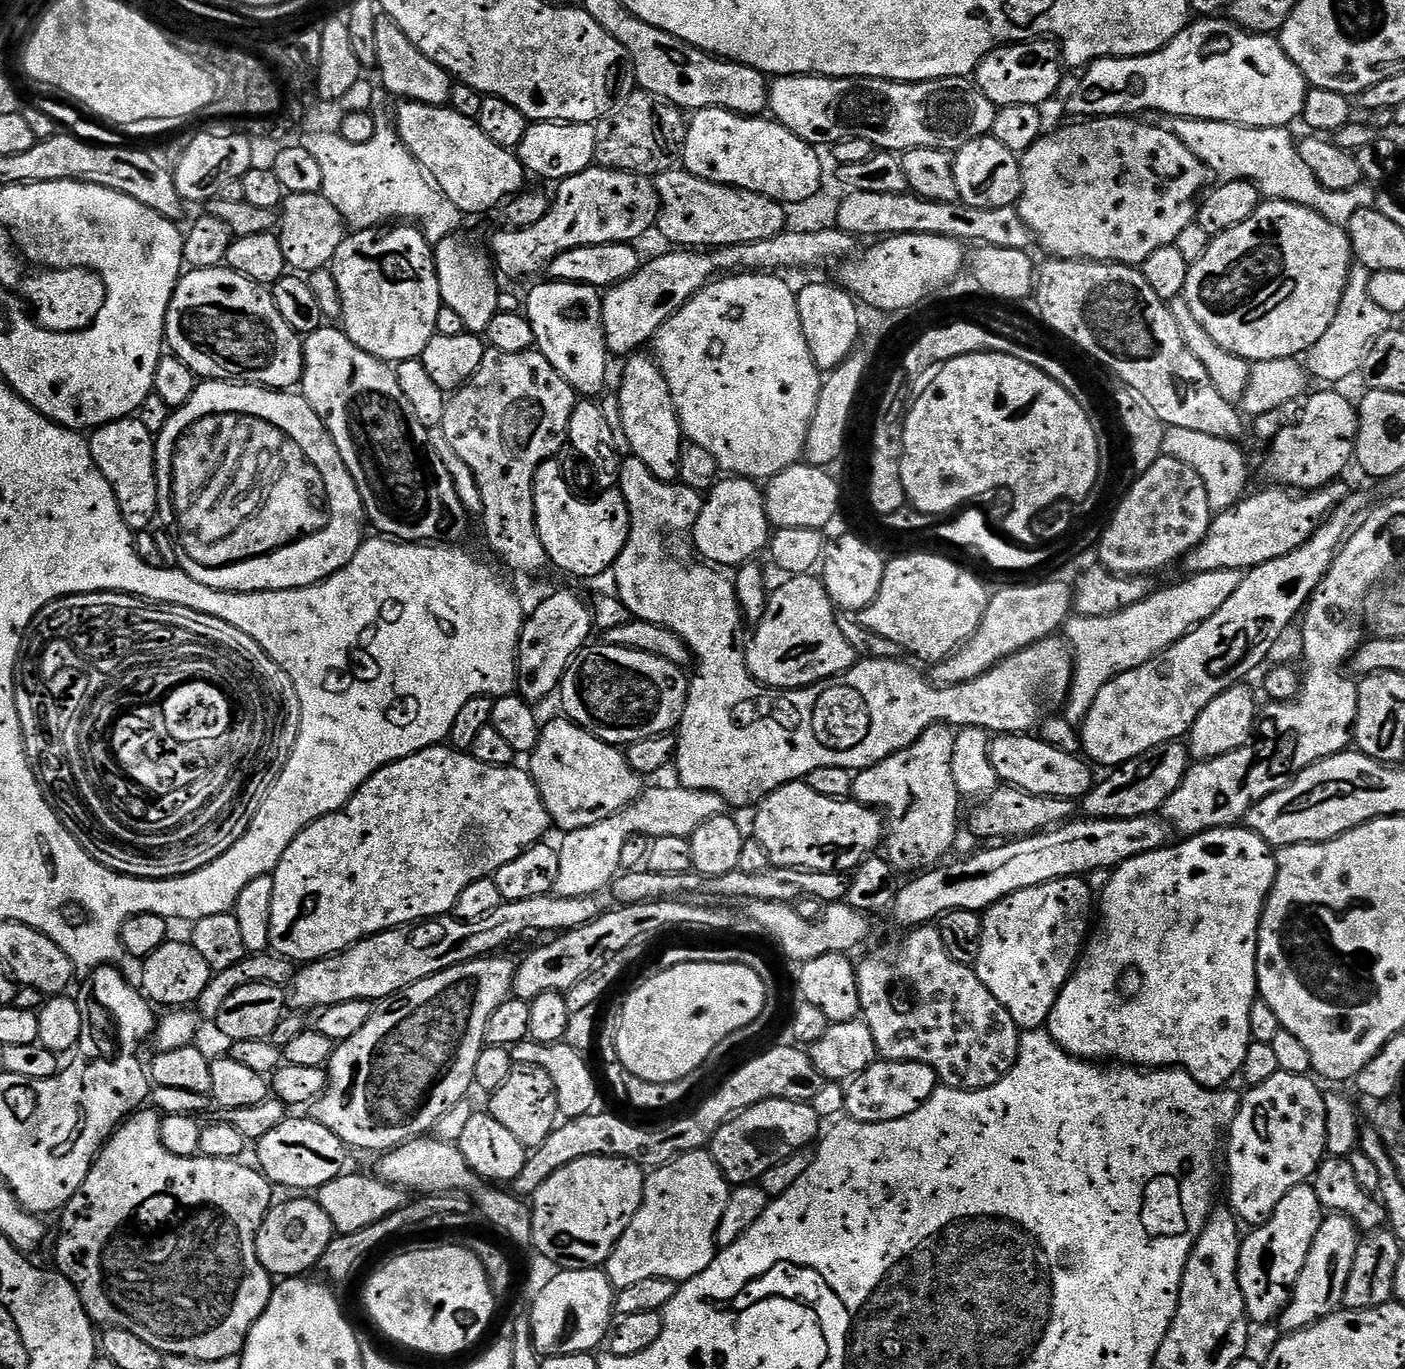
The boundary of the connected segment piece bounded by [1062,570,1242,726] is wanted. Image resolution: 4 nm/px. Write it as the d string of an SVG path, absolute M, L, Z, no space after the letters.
M1214 570L1197 572L1187 578L1189 580L1172 584L1161 592L1153 591L1147 600L1121 612L1109 616L1076 614L1065 621L1062 634L1073 652L1071 690L1064 710L1068 724L1078 726L1083 723L1092 700L1106 682L1150 662L1171 644L1178 643L1187 632L1193 632L1198 625L1206 622L1206 618L1218 614L1230 594L1238 590L1242 576L1234 570Z

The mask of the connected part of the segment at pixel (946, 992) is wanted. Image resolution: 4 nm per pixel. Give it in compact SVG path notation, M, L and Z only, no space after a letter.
M939 927L913 928L905 936L908 937L885 956L872 952L856 964L860 1016L874 1034L877 1053L886 1060L922 1062L935 1070L941 1085L961 1088L964 1092L994 1086L1018 1058L1021 1029L1017 1028L1014 1018L1006 1014L1006 1006L982 986L975 967L950 958L946 946L942 946Z

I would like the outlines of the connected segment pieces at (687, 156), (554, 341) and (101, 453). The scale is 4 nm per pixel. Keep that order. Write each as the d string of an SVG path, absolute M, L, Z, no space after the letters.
M701 108L696 117L688 120L688 133L684 143L682 167L684 171L715 184L725 184L731 188L750 190L766 198L779 200L785 206L804 204L820 192L820 183L824 180L824 168L820 165L820 156L813 145L808 144L798 134L786 130L775 119L741 116L729 108Z
M548 278L545 281L545 284L534 285L528 292L528 304L526 300L526 315L534 330L535 347L581 397L599 397L605 391L604 379L608 376L610 361L604 337L601 289L565 280Z
M138 418L115 420L95 429L90 443L94 462L98 470L102 470L102 478L110 482L126 526L130 526L133 533L149 531L156 516L161 515L156 481L156 441L150 430L146 430Z

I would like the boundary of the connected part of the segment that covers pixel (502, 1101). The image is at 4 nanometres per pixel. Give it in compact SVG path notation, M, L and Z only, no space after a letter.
M513 1063L510 1078L493 1090L487 1100L488 1115L502 1122L502 1126L506 1126L506 1130L510 1130L510 1134L514 1134L514 1138L518 1138L518 1142L522 1142L522 1146L529 1150L542 1146L561 1119L554 1082L550 1074L546 1074L546 1070L537 1064Z

